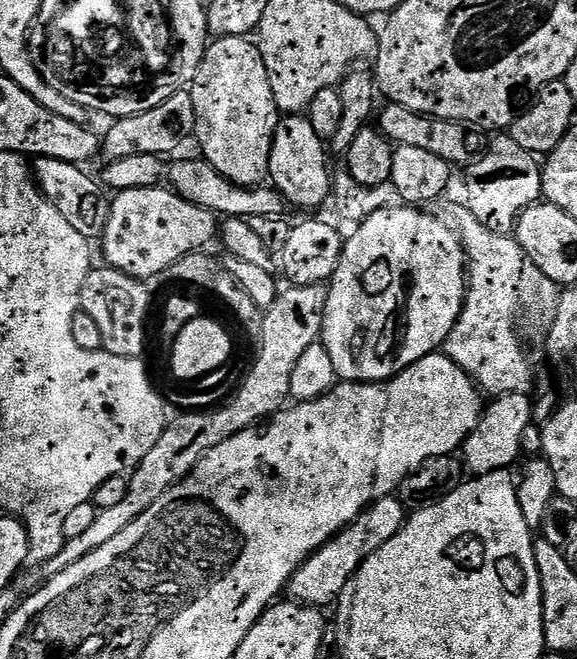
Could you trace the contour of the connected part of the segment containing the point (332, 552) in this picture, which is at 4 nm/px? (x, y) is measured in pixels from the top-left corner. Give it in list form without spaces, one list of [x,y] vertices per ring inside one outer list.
[[[393,494],[378,498],[354,522],[346,525],[336,536],[325,542],[313,556],[306,560],[302,567],[292,575],[286,589],[293,601],[313,606],[335,605],[340,599],[342,590],[350,582],[350,578],[374,554],[374,550],[382,550],[398,530],[402,530],[405,520],[410,515],[409,509],[401,502],[399,495]]]

